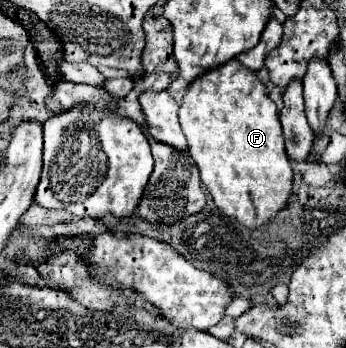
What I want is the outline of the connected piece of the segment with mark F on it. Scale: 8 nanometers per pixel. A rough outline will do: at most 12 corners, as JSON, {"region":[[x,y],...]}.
{"region":[[236,58],[190,82],[188,152],[252,230],[286,206],[276,104]]}

